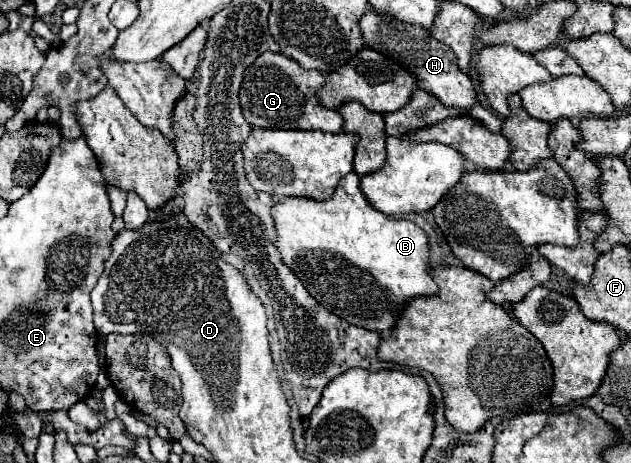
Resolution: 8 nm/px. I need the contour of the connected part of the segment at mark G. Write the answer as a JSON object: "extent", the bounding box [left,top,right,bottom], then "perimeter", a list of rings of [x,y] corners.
{"extent":[239,52,343,132],"perimeter":[[[263,52],[243,72],[239,90],[239,104],[245,120],[253,128],[285,128],[285,130],[321,130],[341,132],[343,118],[337,110],[321,106],[317,100],[319,88],[325,84],[325,76],[317,70],[305,70],[281,52]]]}

